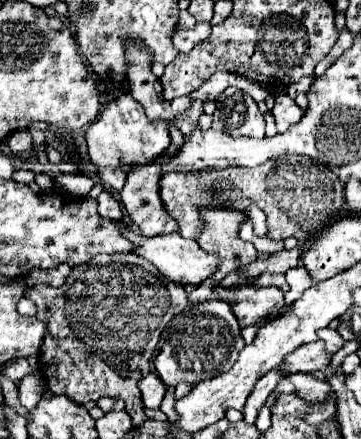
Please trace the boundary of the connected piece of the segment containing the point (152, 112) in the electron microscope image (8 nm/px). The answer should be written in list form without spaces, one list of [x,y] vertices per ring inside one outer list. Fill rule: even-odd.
[[[131,44],[127,58],[131,60],[131,68],[127,72],[127,80],[131,84],[131,96],[145,108],[145,114],[151,118],[163,118],[171,124],[171,120],[179,114],[183,114],[191,100],[189,98],[175,98],[175,100],[163,100],[163,86],[159,84],[159,78],[151,72],[151,52],[147,48],[139,48],[137,44]]]

